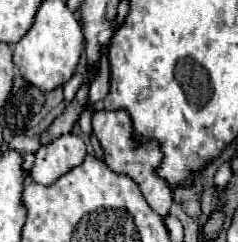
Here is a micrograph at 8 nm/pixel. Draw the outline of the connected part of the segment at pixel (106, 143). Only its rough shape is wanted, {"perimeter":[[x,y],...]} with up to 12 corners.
{"perimeter":[[124,109],[92,111],[104,163],[128,175],[166,217],[172,191],[156,143],[132,139]]}

